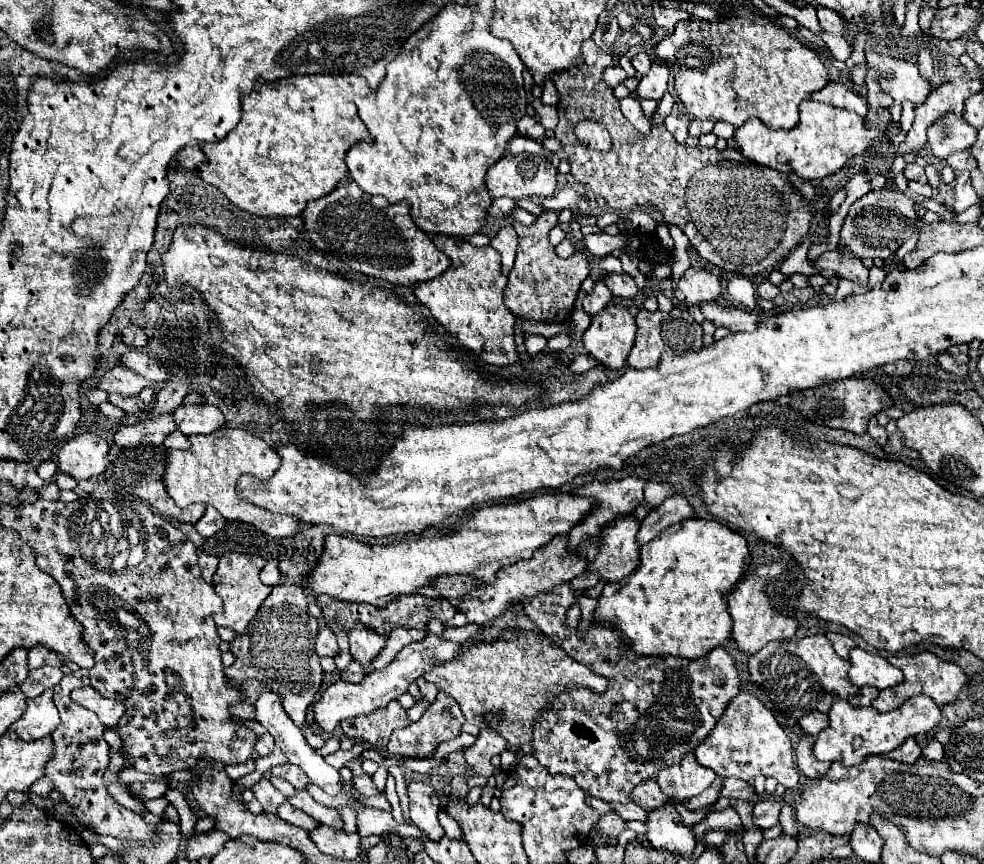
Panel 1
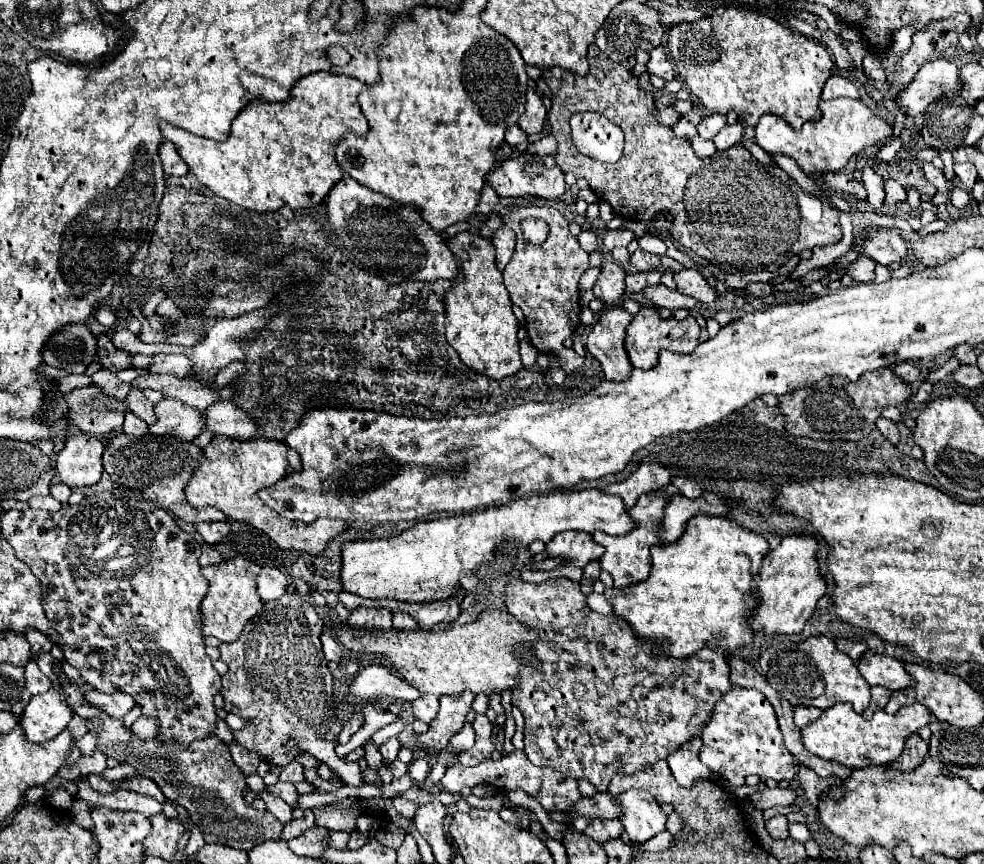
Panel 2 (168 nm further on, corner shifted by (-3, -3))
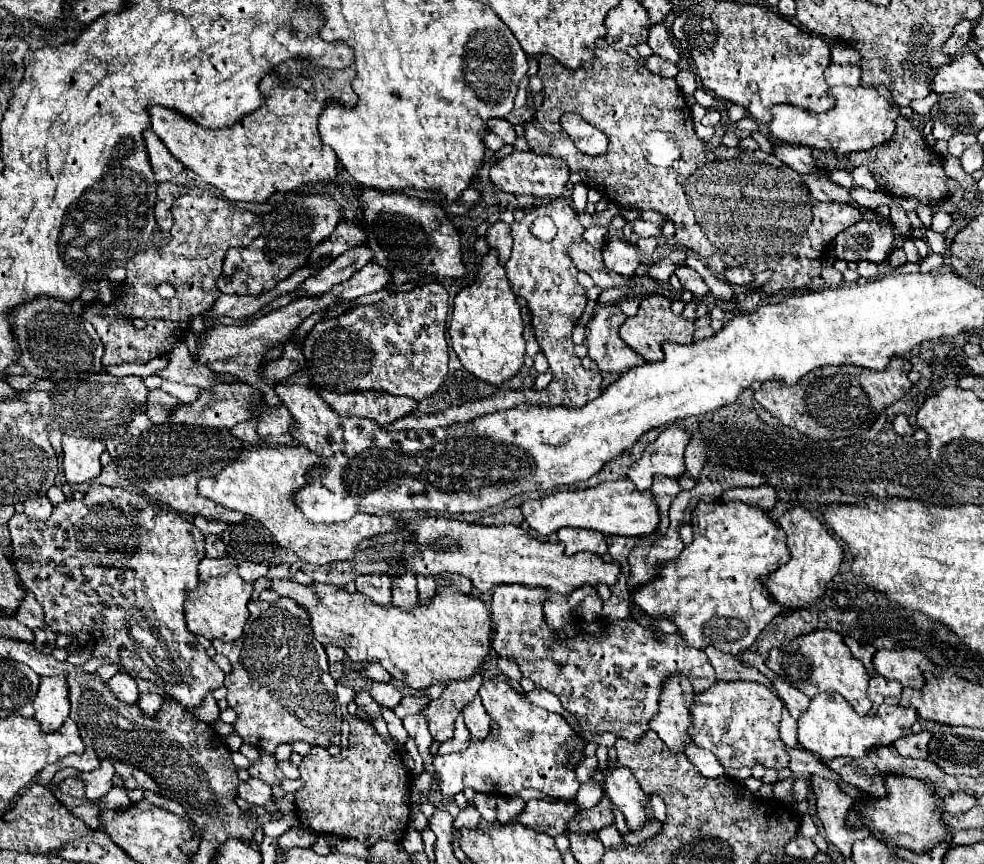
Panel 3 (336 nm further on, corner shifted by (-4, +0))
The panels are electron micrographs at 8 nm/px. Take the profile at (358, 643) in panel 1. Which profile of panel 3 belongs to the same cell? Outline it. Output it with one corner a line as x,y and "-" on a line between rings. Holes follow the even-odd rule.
360,575
356,579
356,587
376,605
392,605
392,585
388,575

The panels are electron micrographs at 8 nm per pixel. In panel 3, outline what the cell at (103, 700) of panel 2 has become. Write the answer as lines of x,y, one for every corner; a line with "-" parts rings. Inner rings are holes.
116,673
112,679
106,681
110,691
124,703
136,703
138,701
138,687
136,681
126,673

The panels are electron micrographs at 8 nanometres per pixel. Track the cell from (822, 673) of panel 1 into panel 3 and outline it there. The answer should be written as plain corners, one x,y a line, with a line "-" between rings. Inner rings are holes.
812,631
808,635
796,637
786,647
774,647
768,653
766,667
808,697
816,697
818,693
840,693
846,701
850,701
858,715
866,715
872,707
866,697
870,677
864,665
844,645
842,635
838,635
836,631

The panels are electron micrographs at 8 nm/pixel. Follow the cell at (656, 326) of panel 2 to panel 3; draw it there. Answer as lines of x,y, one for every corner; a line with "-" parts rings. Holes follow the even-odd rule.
646,295
638,307
634,317
628,317
620,327
622,341
636,351
644,361
662,361
662,343
692,343
694,341
694,323
682,315
674,315
670,311
670,299
664,295

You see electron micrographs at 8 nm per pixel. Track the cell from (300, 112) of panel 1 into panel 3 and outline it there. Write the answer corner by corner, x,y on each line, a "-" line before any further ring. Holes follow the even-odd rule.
306,59
288,61
290,66
277,65
260,82
260,92
266,97
266,103
232,127
202,129
178,111
154,105
148,109
152,131
186,169
192,169
208,185
218,187
222,197
232,201
264,203
276,191
292,191
302,185
334,181
338,175
338,159
334,151
320,141
318,117
332,101
354,109
358,103
350,85
354,69
320,69
-
328,75
334,75
334,79
-
275,80
280,87
274,87

